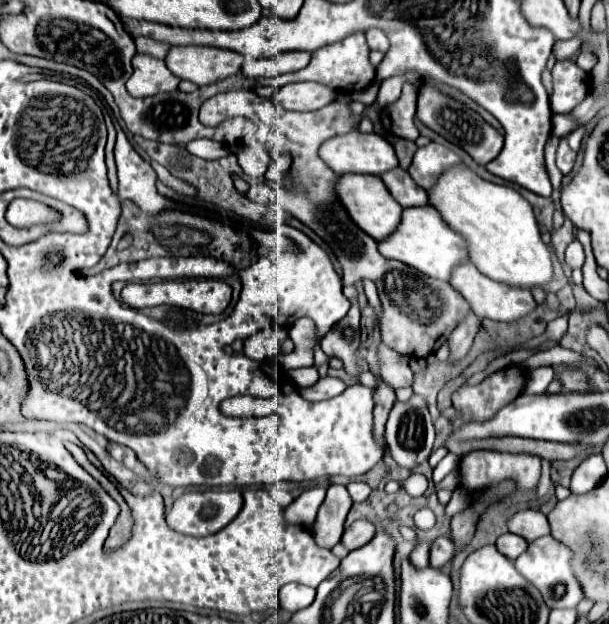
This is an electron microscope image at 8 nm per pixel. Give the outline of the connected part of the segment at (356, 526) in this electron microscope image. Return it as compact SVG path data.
M364 519L362 521L354 521L350 525L350 529L344 531L342 543L352 551L352 549L362 547L364 543L368 543L374 537L374 533L376 533L376 529L374 529L374 525L370 521L364 521Z

